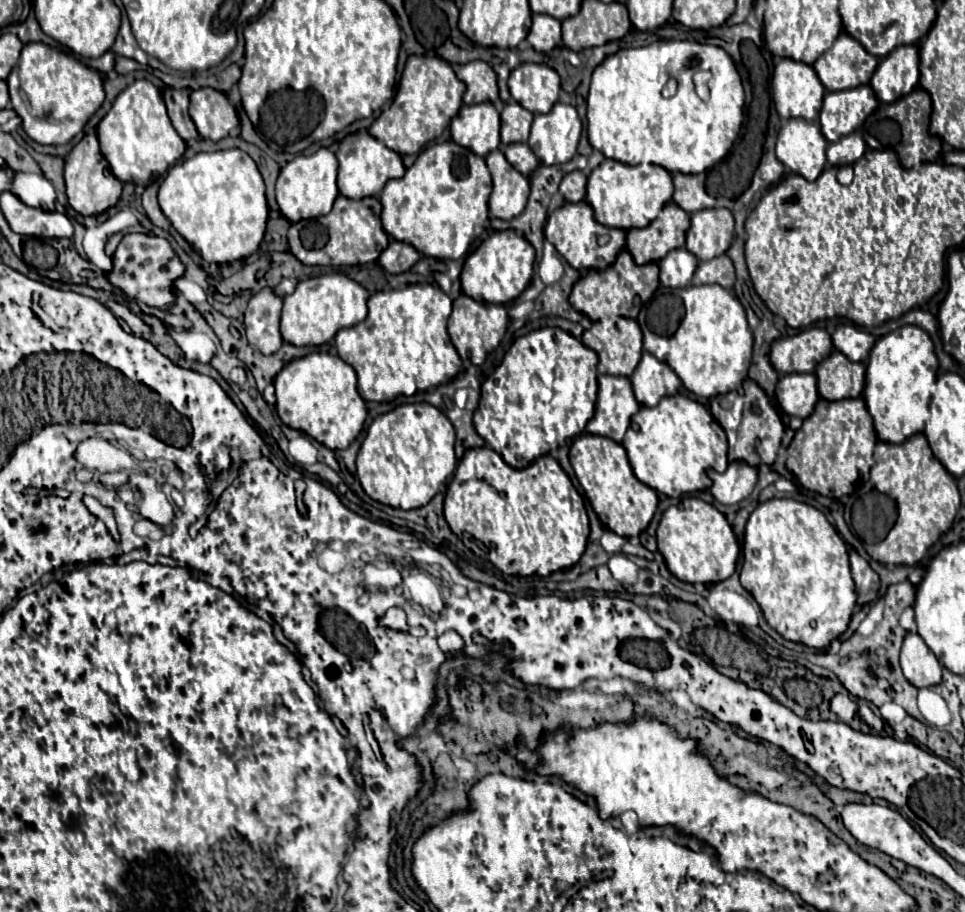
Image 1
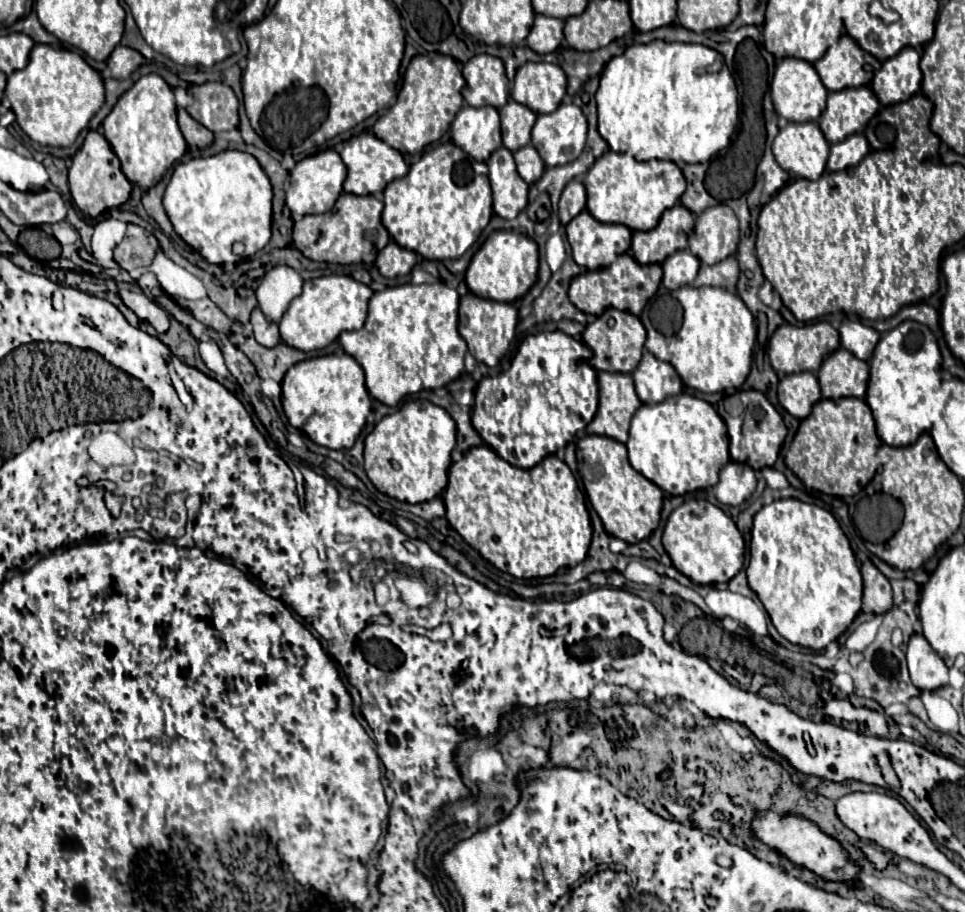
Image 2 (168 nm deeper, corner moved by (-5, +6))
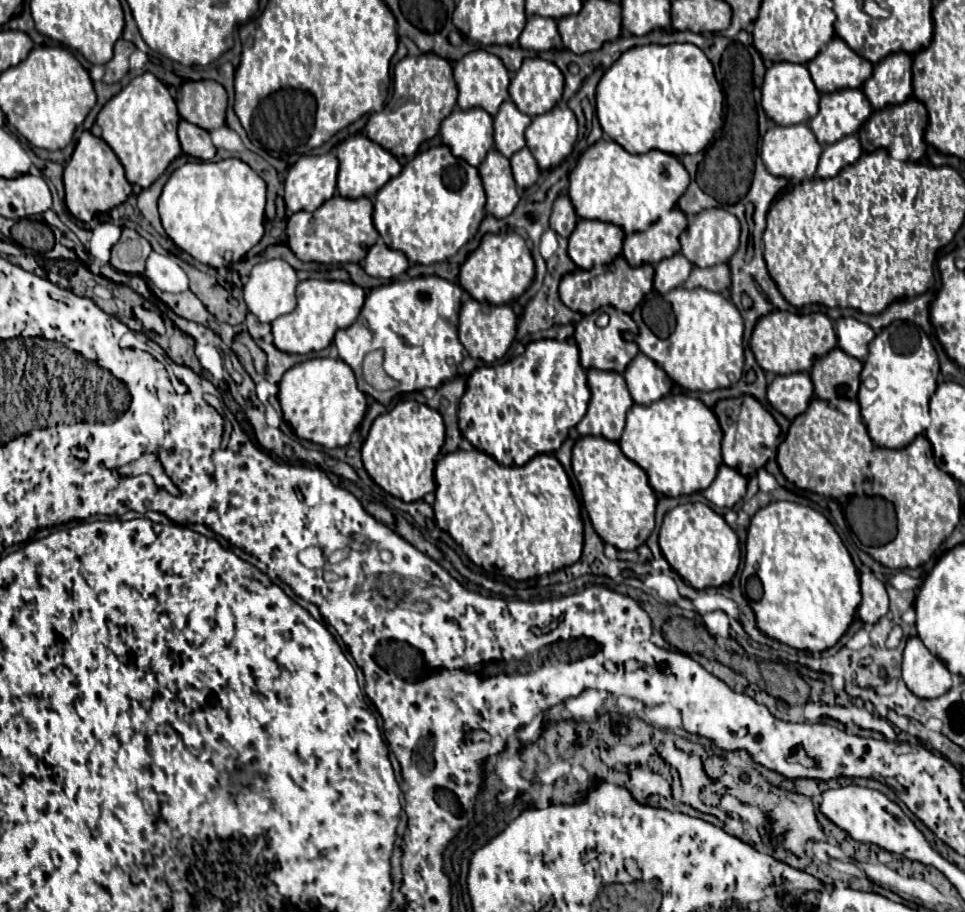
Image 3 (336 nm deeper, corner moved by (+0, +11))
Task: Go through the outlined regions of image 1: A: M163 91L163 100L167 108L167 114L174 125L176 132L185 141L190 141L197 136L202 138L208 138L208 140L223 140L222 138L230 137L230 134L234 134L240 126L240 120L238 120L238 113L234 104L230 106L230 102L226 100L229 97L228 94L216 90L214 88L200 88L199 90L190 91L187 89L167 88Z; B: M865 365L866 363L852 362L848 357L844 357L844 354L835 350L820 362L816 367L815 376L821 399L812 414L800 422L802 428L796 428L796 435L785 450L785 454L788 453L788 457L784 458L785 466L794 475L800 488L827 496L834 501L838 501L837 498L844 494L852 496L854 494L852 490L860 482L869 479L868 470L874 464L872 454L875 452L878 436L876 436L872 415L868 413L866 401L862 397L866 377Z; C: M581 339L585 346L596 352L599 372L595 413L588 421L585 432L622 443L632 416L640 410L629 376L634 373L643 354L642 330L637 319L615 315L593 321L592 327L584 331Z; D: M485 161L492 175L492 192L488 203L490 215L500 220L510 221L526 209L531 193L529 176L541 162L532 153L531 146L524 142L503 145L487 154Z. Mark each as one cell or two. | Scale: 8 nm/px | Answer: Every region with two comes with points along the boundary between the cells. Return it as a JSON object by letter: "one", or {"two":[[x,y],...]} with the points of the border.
{"A":{"two":[[189,94],[188,114],[199,134]]},"B":{"two":[[861,396],[836,400],[821,399]]},"C":{"two":[[599,374],[609,373],[628,377]]},"D":{"two":[[501,148],[503,155],[528,177]]}}

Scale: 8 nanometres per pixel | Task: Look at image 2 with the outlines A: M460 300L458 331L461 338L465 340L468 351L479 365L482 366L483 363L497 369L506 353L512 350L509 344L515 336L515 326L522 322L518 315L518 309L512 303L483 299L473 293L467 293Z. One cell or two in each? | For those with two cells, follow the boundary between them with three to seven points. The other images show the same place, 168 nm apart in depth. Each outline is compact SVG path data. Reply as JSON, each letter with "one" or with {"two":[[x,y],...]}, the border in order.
{"A":"one"}

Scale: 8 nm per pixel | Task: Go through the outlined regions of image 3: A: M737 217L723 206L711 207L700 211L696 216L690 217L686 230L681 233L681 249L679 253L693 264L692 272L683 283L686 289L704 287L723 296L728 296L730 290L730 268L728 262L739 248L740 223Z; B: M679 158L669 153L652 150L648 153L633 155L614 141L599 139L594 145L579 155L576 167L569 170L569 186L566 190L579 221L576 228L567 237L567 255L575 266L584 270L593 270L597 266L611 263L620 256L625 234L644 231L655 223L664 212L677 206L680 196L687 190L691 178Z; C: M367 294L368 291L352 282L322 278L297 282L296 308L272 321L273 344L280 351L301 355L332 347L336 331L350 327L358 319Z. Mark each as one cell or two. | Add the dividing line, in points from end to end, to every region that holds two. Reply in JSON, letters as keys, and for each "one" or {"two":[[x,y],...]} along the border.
{"A":{"two":[[726,264],[720,262],[712,266],[693,266]]},"B":{"two":[[579,218],[613,222],[625,233]]},"C":"one"}

